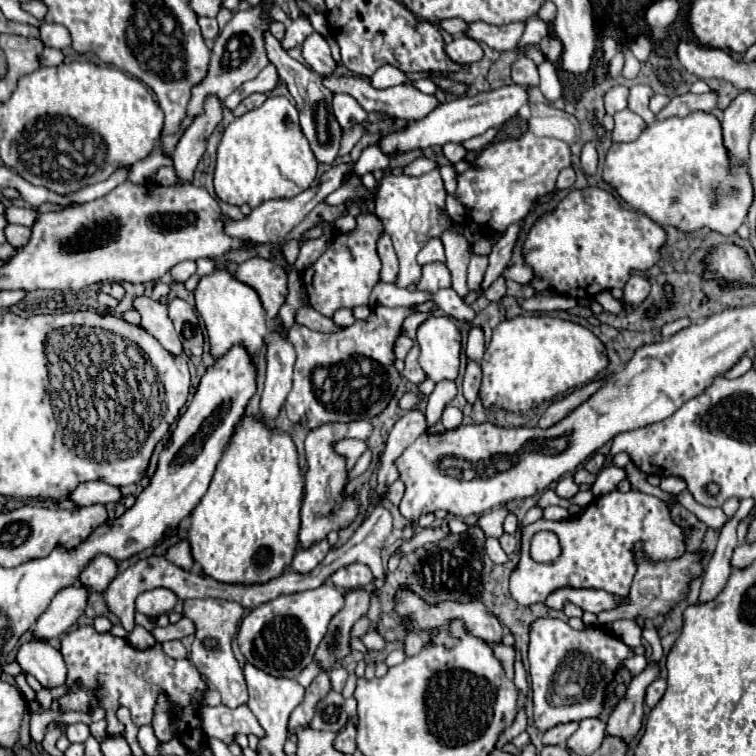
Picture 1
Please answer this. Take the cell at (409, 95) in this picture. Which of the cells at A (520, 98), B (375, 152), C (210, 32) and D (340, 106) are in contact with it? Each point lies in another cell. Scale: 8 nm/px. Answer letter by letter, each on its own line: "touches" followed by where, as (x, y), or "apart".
A: touches (426, 115)
B: apart
C: apart
D: touches (354, 98)

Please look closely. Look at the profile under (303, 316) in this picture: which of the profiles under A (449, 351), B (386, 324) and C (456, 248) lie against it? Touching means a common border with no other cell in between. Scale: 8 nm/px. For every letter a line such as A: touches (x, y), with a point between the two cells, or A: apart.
A: apart
B: touches (316, 330)
C: apart

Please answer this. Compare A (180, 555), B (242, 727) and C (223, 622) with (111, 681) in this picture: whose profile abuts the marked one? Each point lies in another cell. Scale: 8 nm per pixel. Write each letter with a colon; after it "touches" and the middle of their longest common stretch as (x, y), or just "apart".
A: apart
B: touches (201, 720)
C: touches (194, 666)

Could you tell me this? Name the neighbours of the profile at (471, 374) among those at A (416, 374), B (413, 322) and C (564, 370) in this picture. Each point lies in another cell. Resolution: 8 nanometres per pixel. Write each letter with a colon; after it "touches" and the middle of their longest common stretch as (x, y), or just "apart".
A: apart
B: apart
C: touches (481, 380)

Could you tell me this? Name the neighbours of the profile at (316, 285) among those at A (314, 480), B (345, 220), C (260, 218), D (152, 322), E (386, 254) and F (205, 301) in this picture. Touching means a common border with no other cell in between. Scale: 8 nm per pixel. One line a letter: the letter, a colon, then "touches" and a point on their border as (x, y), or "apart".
A: apart
B: touches (350, 229)
C: apart
D: apart
E: touches (379, 257)
F: apart

